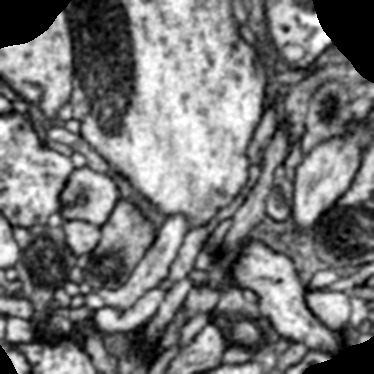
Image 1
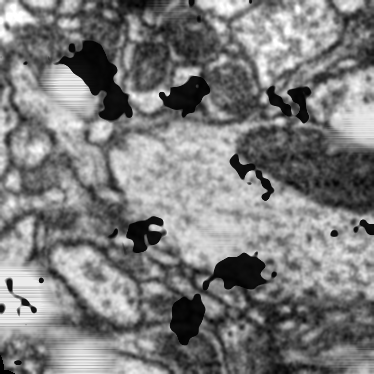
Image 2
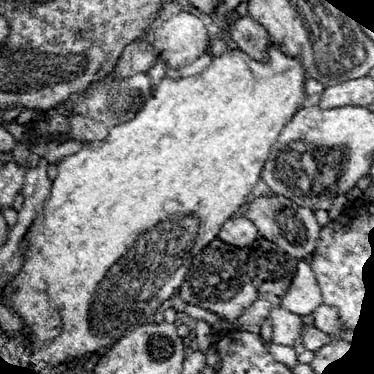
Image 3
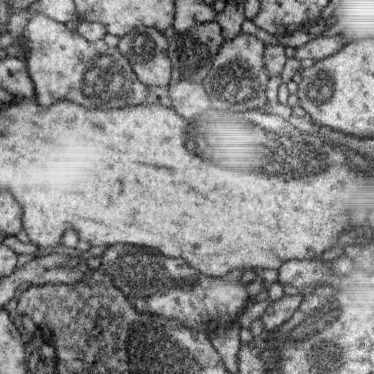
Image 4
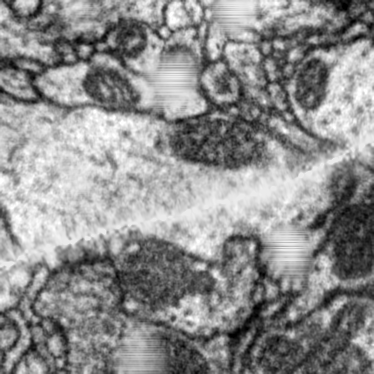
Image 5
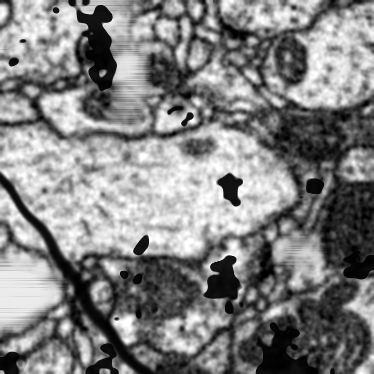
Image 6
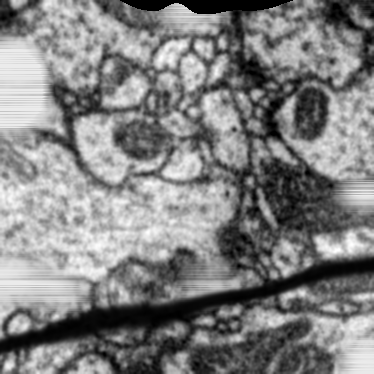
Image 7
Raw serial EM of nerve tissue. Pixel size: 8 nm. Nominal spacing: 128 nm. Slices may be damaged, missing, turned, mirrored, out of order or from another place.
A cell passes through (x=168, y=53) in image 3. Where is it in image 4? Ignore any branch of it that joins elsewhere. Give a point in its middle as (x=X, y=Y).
(x=226, y=191)

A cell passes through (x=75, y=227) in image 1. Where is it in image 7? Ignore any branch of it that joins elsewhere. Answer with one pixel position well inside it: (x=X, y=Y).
(x=185, y=165)

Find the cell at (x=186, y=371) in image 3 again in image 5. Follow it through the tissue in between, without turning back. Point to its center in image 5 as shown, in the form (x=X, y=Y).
(x=359, y=29)

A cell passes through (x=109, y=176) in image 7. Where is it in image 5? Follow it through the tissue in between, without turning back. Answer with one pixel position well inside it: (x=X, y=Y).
(x=105, y=81)

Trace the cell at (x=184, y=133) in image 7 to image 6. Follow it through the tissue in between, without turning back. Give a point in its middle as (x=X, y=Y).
(x=224, y=84)

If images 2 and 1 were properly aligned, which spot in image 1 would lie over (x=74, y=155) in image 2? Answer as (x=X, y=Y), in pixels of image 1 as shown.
(x=211, y=302)

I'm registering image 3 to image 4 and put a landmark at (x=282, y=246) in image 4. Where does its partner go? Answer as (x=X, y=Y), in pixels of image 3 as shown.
(x=60, y=229)

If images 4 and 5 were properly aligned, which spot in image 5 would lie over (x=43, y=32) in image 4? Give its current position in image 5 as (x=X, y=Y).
(x=23, y=40)

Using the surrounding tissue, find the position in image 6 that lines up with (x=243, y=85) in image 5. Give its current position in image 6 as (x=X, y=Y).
(x=229, y=80)

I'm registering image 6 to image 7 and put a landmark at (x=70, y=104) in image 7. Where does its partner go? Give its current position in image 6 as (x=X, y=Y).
(x=50, y=89)

